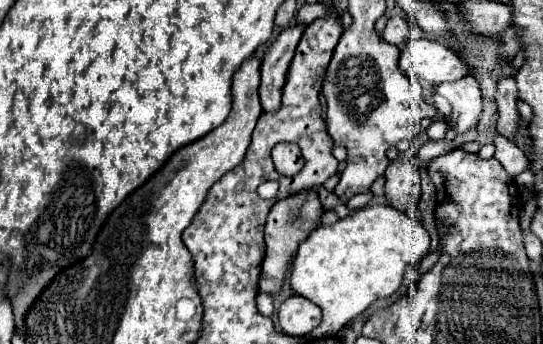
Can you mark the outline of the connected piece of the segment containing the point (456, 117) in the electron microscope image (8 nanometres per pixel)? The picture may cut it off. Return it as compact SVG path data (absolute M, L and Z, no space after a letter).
M466 77L456 83L440 83L436 87L436 93L446 97L452 105L448 127L456 135L464 135L478 125L478 119L482 115L482 97L478 81L474 77Z

